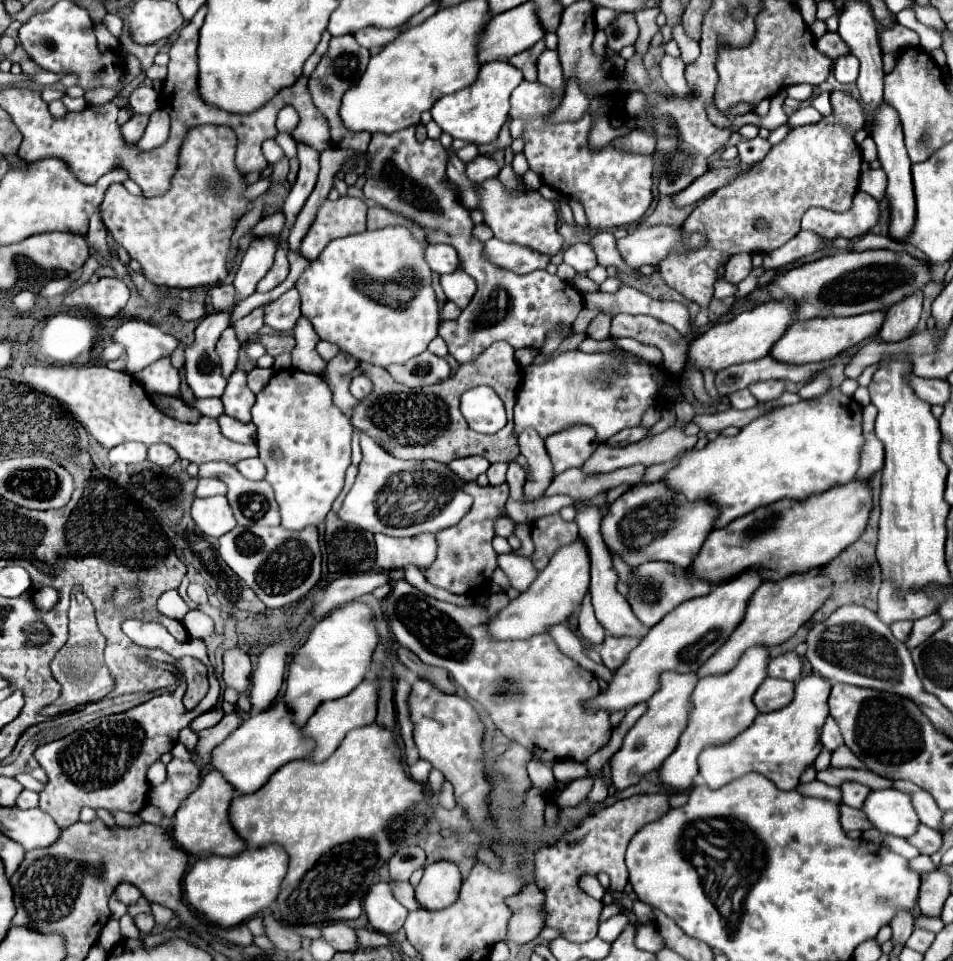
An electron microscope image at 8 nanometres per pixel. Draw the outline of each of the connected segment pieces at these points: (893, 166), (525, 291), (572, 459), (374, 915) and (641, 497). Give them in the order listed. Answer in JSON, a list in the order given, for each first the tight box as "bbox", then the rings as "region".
[{"bbox":[872,102,916,240],"region":[[[886,102],[880,106],[876,112],[876,128],[872,132],[872,138],[878,146],[878,160],[882,164],[882,170],[888,176],[888,186],[886,186],[886,202],[890,208],[890,224],[888,224],[888,234],[894,240],[906,240],[908,232],[914,228],[916,222],[916,200],[914,200],[914,184],[910,176],[910,158],[904,148],[904,138],[902,138],[902,126],[898,120],[896,110],[892,110]]]},{"bbox":[362,128,584,364],"region":[[[406,128],[390,136],[374,134],[366,160],[366,184],[362,188],[364,198],[380,204],[396,216],[406,216],[406,220],[424,228],[428,244],[454,246],[462,262],[462,270],[478,284],[472,302],[462,310],[460,318],[442,322],[438,330],[448,344],[448,352],[460,364],[474,360],[496,340],[506,340],[512,348],[540,348],[548,330],[576,320],[584,302],[582,294],[578,294],[572,284],[548,274],[546,270],[514,274],[490,264],[484,256],[484,244],[474,238],[470,212],[460,204],[458,194],[450,188],[450,180],[446,176],[448,152],[439,139],[426,138],[424,142],[418,142],[414,138],[414,128]]]},{"bbox":[546,424,600,474],"region":[[[576,424],[576,428],[564,428],[564,432],[556,432],[546,438],[546,450],[552,458],[554,472],[560,474],[568,468],[582,466],[588,456],[596,450],[600,440],[596,432],[586,424]]]},{"bbox":[364,882,408,934],"region":[[[378,882],[364,898],[368,926],[382,934],[394,934],[404,926],[408,910],[392,896],[388,882]]]},{"bbox":[600,484,716,568],"region":[[[648,484],[632,488],[612,502],[608,514],[602,518],[600,532],[610,552],[620,556],[630,568],[636,568],[636,564],[644,564],[648,560],[664,560],[688,568],[700,552],[706,534],[712,530],[714,520],[716,510],[708,502],[690,504],[684,496],[676,496],[664,484]]]}]

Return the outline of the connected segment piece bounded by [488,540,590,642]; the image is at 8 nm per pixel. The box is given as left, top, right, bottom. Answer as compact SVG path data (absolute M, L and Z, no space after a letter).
M576 540L574 544L562 546L556 552L556 556L552 556L550 564L530 584L530 588L522 592L518 598L510 600L510 604L488 622L490 638L496 642L504 642L504 640L528 640L536 634L546 634L550 626L564 624L576 612L576 608L582 604L582 598L588 592L588 584L590 584L590 560L584 542Z

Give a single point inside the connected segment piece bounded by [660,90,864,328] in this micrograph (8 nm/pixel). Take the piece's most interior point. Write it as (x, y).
(818, 164)

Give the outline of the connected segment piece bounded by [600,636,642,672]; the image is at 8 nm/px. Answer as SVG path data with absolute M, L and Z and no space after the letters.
M606 636L606 640L600 646L602 662L610 668L610 672L614 672L618 666L622 666L630 650L640 644L640 640L642 638L632 638L632 636Z

